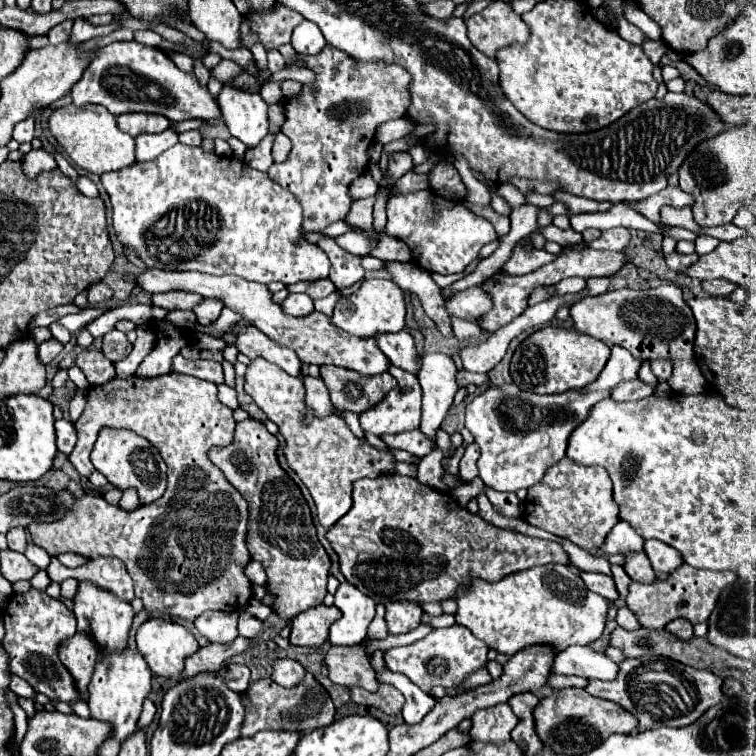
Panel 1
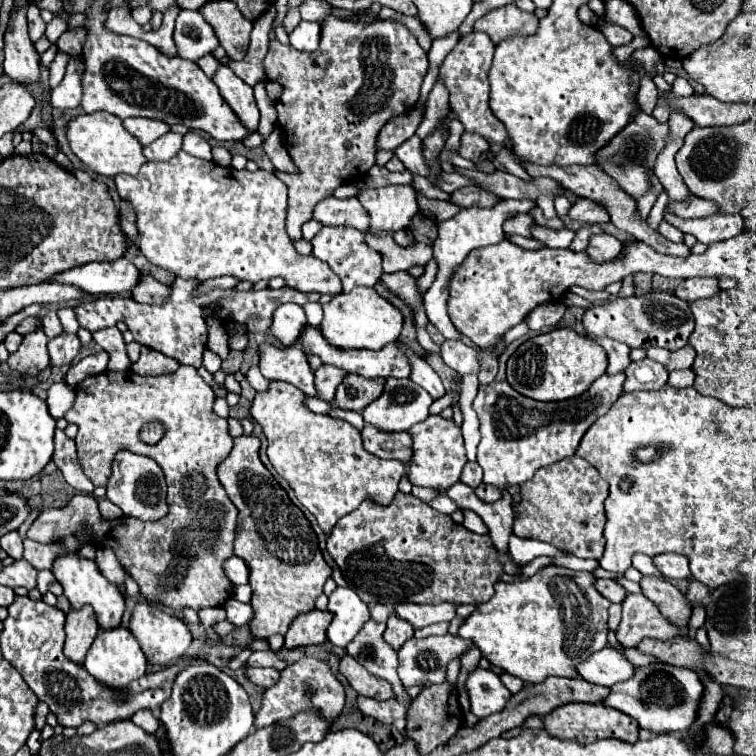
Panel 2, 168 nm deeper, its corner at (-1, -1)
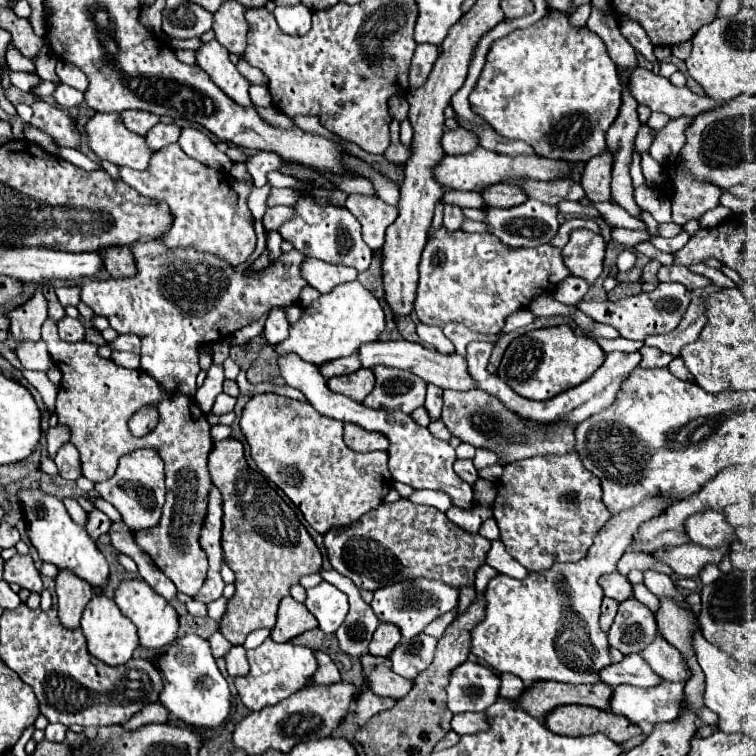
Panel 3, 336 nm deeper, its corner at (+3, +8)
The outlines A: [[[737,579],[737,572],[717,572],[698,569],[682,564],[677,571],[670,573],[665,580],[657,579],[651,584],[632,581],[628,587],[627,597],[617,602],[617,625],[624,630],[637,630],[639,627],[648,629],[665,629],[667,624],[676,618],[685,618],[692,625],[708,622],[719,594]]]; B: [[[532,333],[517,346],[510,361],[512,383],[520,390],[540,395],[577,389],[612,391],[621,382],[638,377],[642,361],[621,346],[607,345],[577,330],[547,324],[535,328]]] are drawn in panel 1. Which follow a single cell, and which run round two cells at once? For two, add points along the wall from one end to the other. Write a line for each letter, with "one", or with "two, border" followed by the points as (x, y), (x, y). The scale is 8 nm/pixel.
A: two, border (622, 601), (632, 614), (640, 626)
B: two, border (610, 345), (609, 357), (606, 363), (597, 377), (585, 388)

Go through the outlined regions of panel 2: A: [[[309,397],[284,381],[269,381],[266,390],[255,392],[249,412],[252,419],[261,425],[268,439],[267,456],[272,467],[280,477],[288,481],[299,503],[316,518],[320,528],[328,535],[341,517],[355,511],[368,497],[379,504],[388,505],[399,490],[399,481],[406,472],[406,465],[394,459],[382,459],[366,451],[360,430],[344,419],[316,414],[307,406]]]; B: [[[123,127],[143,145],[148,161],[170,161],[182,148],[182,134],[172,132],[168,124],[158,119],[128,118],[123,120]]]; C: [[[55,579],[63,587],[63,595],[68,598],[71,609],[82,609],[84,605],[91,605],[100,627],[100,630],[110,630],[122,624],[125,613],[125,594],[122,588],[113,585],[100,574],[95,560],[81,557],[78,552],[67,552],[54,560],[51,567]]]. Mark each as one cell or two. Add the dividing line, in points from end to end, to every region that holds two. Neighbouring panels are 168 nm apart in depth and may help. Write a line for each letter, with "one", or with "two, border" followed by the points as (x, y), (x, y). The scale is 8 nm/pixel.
A: one
B: two, border (170, 131), (168, 130), (143, 146)
C: one

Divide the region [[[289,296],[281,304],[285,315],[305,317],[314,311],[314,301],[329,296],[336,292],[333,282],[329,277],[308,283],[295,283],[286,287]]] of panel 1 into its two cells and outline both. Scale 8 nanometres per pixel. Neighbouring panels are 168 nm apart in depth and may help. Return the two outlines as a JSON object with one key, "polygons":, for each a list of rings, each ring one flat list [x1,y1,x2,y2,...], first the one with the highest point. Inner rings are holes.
{"polygons":[[[329,277,323,280,317,280,308,283,295,283,286,287,287,292,291,293,305,293,309,295,310,299,317,301,317,299,323,299,329,296,332,292,336,292,336,288,333,282,329,280]],[[291,293,281,304,285,315,305,317,314,311,314,300,305,293]]]}

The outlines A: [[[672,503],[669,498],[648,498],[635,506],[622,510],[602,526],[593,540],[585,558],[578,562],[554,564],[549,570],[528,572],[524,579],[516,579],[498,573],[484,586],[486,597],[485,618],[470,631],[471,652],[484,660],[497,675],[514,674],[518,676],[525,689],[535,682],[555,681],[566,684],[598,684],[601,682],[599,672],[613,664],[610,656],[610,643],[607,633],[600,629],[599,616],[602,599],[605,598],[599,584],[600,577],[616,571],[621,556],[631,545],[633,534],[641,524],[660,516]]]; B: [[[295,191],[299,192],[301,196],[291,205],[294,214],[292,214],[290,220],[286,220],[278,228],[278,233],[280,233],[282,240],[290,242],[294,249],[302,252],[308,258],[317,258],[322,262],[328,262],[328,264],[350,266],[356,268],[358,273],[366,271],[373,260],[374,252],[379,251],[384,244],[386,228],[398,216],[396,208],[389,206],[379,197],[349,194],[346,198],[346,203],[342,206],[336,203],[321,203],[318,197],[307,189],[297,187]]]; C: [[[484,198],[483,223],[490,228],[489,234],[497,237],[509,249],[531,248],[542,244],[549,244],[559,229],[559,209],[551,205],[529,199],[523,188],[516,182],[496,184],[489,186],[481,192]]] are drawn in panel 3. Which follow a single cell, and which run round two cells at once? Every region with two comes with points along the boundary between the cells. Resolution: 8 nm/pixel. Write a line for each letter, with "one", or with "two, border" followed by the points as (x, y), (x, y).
A: one
B: two, border (343, 206), (360, 224), (361, 238), (374, 251)
C: two, border (528, 199), (510, 207), (485, 204)

